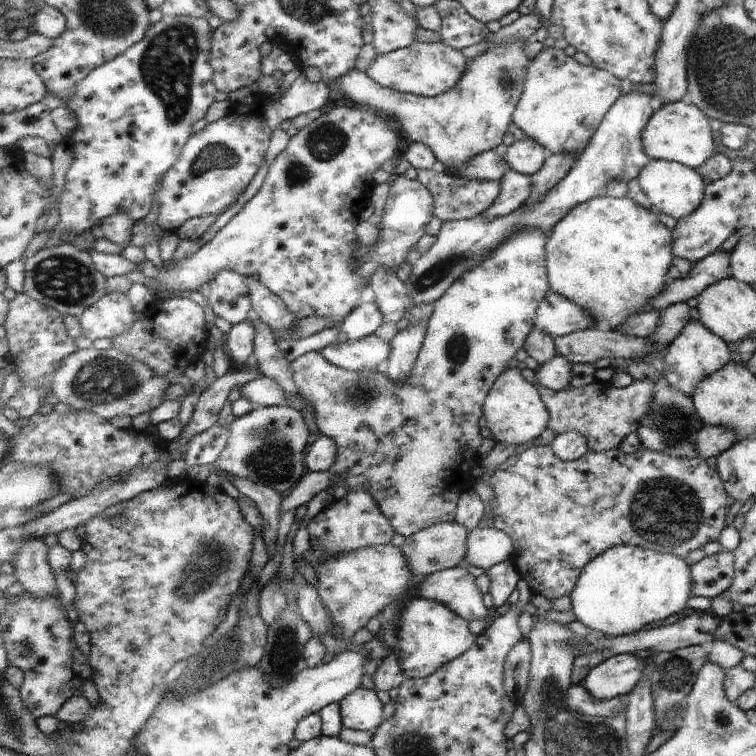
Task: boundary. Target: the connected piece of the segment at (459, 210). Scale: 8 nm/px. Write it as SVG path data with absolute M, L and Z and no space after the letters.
M433 168L417 172L419 179L434 194L435 216L440 221L451 222L472 219L489 210L499 198L501 183L497 181L467 180L463 177L450 175L445 170Z

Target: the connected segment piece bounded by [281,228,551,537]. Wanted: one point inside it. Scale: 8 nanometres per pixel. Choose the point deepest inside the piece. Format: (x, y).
(396, 442)

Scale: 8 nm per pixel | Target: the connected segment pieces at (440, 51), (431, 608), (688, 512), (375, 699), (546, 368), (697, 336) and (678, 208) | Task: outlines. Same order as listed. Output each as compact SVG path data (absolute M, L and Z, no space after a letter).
M415 41L410 47L401 48L387 54L379 54L371 66L367 66L365 74L381 86L405 94L422 97L435 97L445 94L457 86L457 82L465 74L465 66L469 66L470 58L463 52L454 49L447 43L424 43Z
M418 596L407 602L398 613L398 643L394 651L401 651L397 660L409 679L433 676L437 670L463 656L478 641L478 636L469 630L469 621L442 602L433 602Z
M529 445L517 459L515 464L507 470L497 470L492 473L491 486L495 488L495 496L489 506L489 514L493 516L495 528L502 530L505 534L510 534L515 541L516 553L513 556L515 568L523 580L529 583L534 594L541 594L547 599L561 598L561 596L571 596L571 592L578 585L579 577L583 569L590 564L594 558L606 553L611 547L617 545L635 545L645 548L645 550L654 550L663 553L671 553L677 558L684 559L691 550L699 549L707 542L717 541L719 532L726 527L725 518L729 506L733 504L733 498L726 492L725 484L721 481L710 461L701 457L697 458L671 458L671 455L663 452L655 452L641 448L635 454L625 454L619 449L613 449L603 453L587 452L584 458L575 460L575 462L563 462L562 459L555 456L551 445Z
M359 687L340 702L345 728L358 731L376 730L383 722L383 702L377 690Z
M558 354L555 358L538 366L535 371L537 383L545 388L561 392L572 385L573 366L574 363L568 358Z
M687 320L685 326L679 330L677 336L667 345L661 363L663 378L669 384L679 390L683 396L691 398L691 394L702 380L709 377L710 374L723 369L723 366L729 364L729 348L726 342L719 338L713 331L697 320Z
M652 159L651 164L646 166L639 174L640 188L651 202L651 208L656 212L663 212L676 221L689 217L702 202L705 193L705 180L695 169L683 166L678 162Z

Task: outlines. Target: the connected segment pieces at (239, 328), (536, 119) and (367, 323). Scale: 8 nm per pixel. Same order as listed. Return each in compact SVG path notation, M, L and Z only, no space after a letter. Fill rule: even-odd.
M251 319L232 326L225 335L224 347L228 349L229 356L237 365L253 361L255 337L256 330Z
M543 48L534 57L530 69L527 70L523 94L521 100L517 102L511 123L527 137L539 142L551 155L573 154L578 159L590 144L591 138L598 132L599 125L602 124L607 113L622 95L621 79L614 74L592 64L579 64L571 56L567 56L563 49Z
M377 300L365 302L345 318L345 322L340 325L337 341L360 341L362 338L375 334L383 322L386 322L384 312L379 308Z

